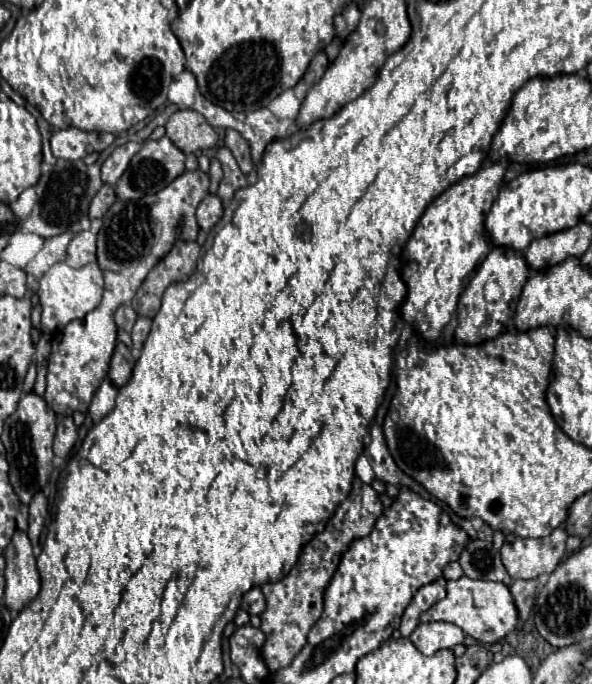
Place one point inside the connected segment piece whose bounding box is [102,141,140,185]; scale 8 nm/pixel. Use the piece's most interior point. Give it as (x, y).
(115, 165)

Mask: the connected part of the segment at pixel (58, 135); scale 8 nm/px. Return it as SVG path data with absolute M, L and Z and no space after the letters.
M76 127L58 129L52 133L50 139L52 155L56 159L66 159L66 161L84 159L90 151L90 143L94 143L94 133L84 133Z

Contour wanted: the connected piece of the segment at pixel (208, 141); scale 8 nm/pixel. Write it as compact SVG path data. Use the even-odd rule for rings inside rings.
M192 109L176 111L168 119L166 137L184 155L190 155L190 153L196 153L196 151L202 151L202 149L210 149L218 141L218 135L208 125L208 121L200 113L192 111Z

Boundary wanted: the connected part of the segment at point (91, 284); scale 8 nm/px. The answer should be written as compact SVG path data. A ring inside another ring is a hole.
M56 263L40 277L40 305L42 305L42 333L58 333L74 319L82 319L86 313L90 313L102 299L104 291L104 277L98 263L88 263L80 269L72 269L66 263Z

